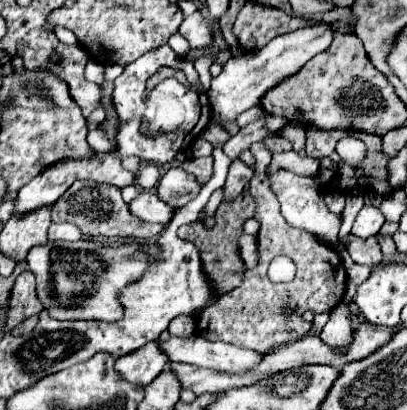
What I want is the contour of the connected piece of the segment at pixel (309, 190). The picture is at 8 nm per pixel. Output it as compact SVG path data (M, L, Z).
M277 170L271 178L271 184L273 184L273 192L277 194L279 202L281 202L281 214L285 216L285 220L295 226L295 228L301 228L305 232L311 232L313 236L317 236L321 242L329 244L329 246L337 246L339 244L339 226L341 226L341 216L333 214L327 210L325 202L323 202L323 188L319 184L317 178L309 178L309 176L299 176L299 174L293 174L289 170Z

